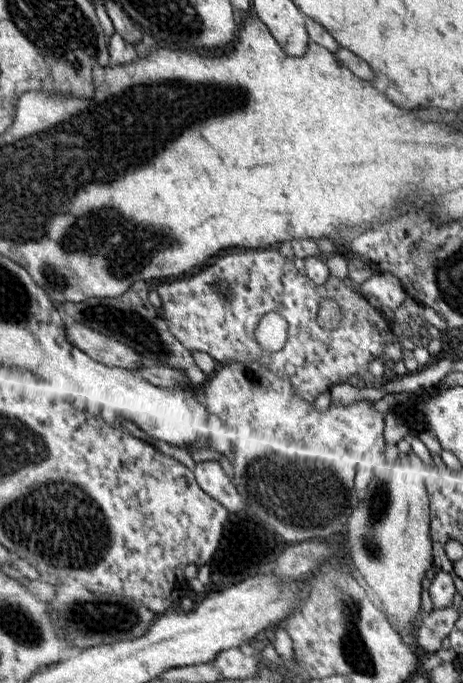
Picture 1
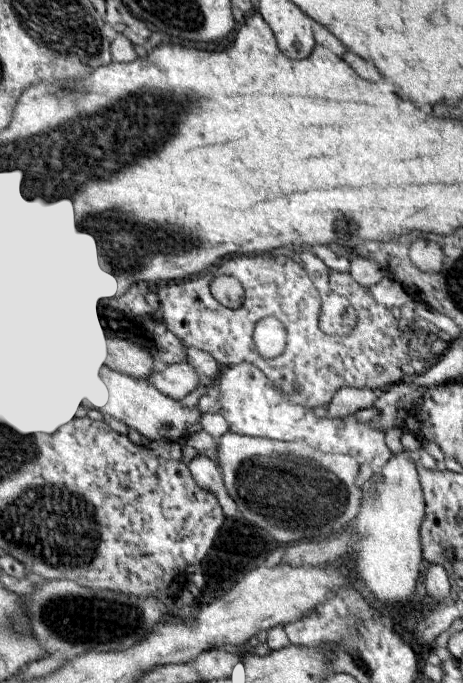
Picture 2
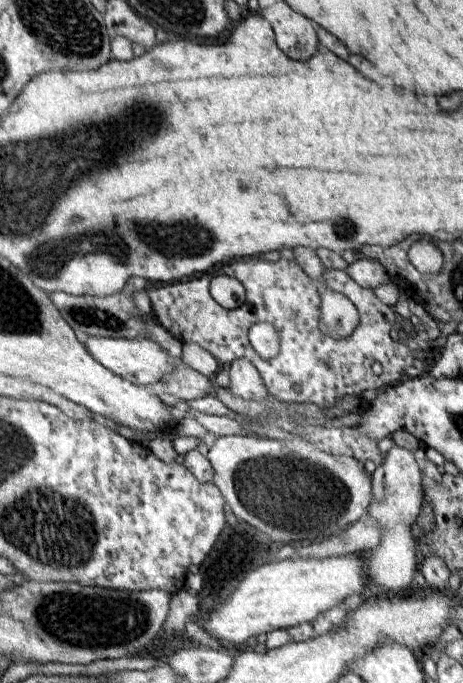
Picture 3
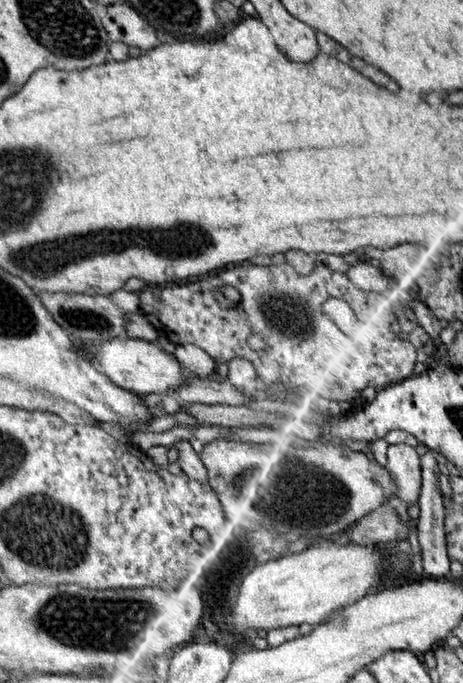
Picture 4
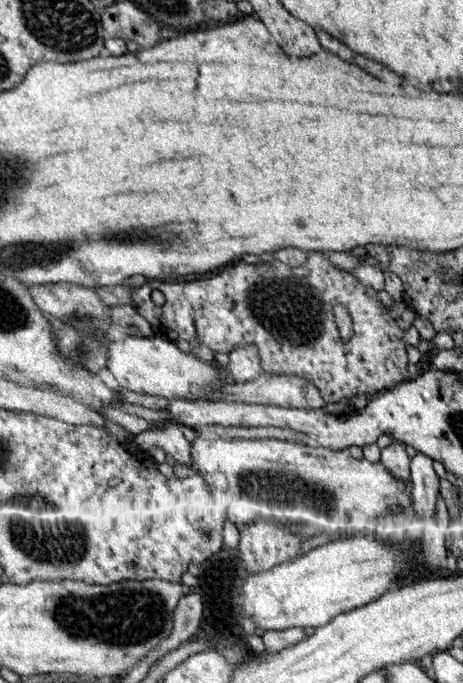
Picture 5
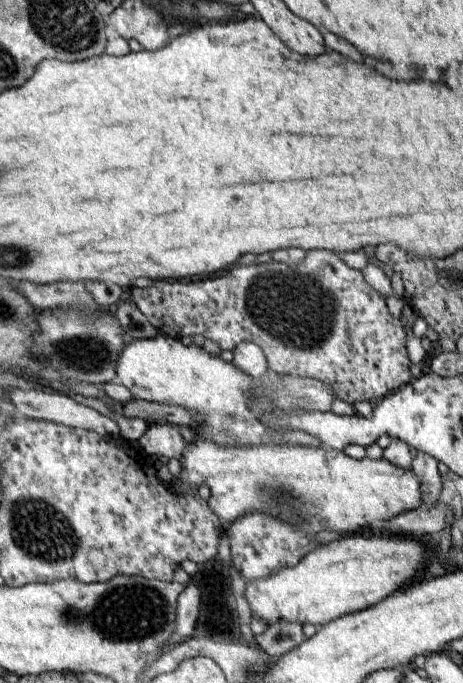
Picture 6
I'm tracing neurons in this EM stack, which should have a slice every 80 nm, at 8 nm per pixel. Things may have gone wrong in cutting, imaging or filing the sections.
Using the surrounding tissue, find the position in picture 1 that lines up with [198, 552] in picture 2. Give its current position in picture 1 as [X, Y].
[201, 553]

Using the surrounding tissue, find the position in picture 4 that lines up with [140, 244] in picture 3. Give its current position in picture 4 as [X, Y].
[138, 247]

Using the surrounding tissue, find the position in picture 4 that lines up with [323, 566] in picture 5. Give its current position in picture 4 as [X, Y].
[321, 563]

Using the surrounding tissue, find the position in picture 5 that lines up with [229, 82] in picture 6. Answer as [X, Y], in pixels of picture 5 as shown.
[225, 82]

